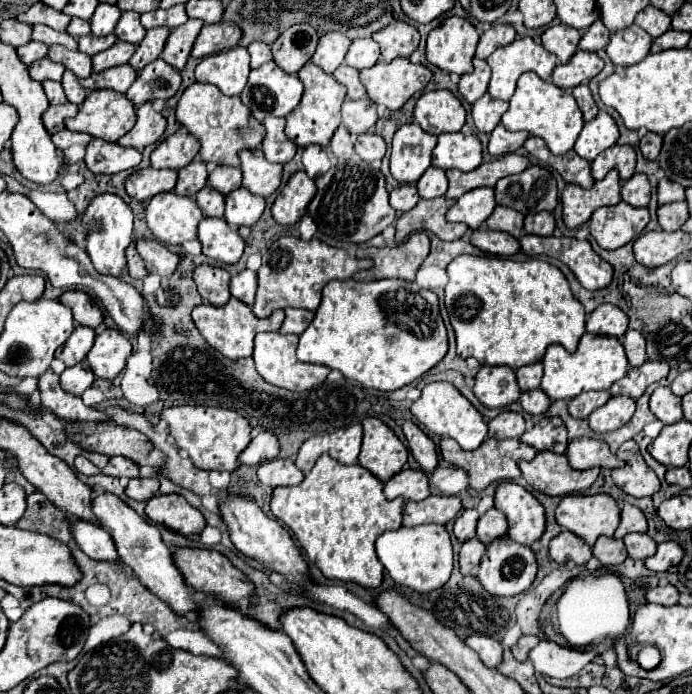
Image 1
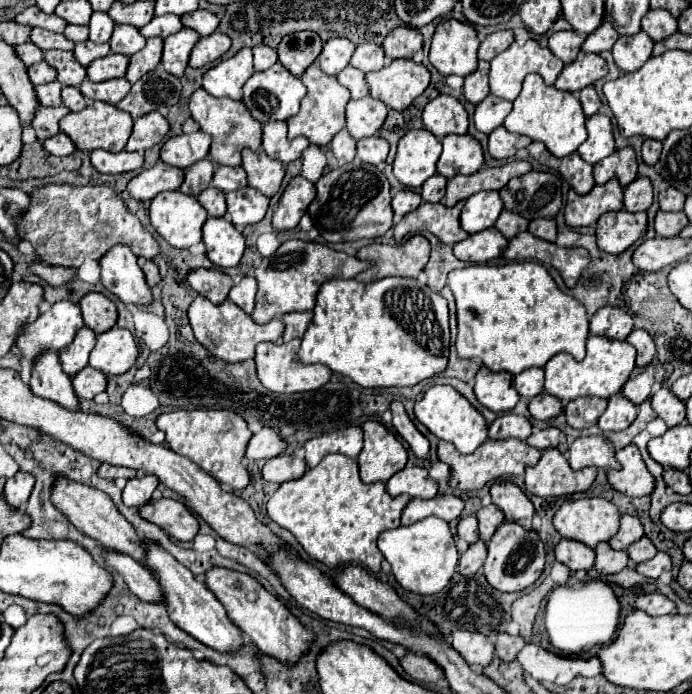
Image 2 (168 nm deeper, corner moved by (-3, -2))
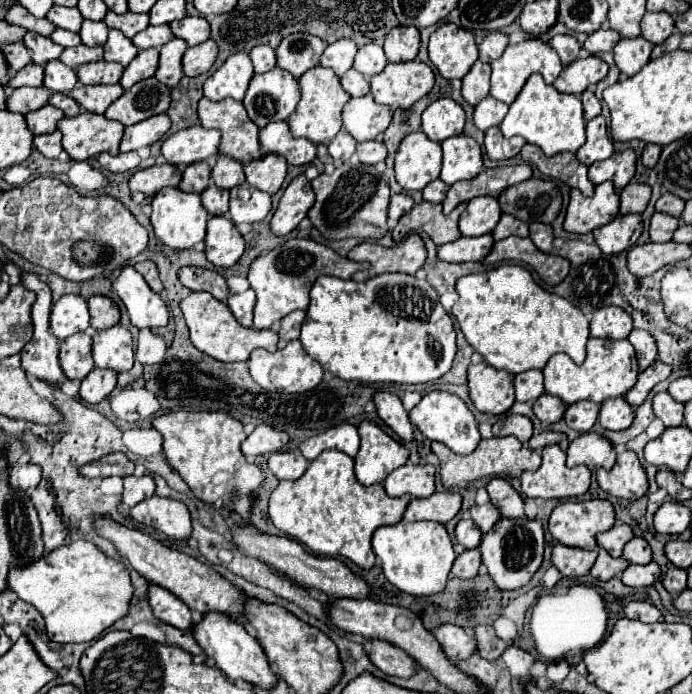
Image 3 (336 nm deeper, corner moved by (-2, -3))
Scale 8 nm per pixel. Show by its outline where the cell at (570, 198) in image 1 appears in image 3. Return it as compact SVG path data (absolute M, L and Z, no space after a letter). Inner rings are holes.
M611 181L595 185L593 197L583 197L579 189L571 189L571 201L565 215L565 231L591 233L609 223L619 213L619 195Z

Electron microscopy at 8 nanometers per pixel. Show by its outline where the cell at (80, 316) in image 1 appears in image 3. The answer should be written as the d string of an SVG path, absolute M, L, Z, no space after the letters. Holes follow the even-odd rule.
M93 295L87 299L89 303L89 311L91 311L91 327L101 331L101 329L109 329L115 323L119 323L119 307L103 295Z

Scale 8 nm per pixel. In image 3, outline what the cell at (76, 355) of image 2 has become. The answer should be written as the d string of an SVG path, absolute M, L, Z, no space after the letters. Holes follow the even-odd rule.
M75 333L67 341L61 341L59 361L69 379L83 379L93 369L91 343L93 339L89 333Z

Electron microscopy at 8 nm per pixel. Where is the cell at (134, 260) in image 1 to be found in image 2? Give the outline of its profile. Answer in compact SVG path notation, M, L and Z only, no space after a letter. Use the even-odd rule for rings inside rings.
M138 258L138 264L142 268L142 272L146 274L146 282L148 286L156 286L160 282L160 272L158 272L158 266L152 262L152 260L144 260L144 258Z

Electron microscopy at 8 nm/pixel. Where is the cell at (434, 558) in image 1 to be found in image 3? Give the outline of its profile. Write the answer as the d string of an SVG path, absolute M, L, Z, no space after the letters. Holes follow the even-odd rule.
M399 521L397 525L379 527L373 533L373 551L383 563L385 577L397 589L415 597L435 595L443 591L447 585L447 577L451 573L453 561L457 557L445 525L435 521L419 521L419 523Z

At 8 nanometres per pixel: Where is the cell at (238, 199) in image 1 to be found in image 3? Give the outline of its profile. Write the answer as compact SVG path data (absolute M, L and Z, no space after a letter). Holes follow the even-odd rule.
M247 183L231 189L229 215L235 225L263 221L269 211L271 211L271 195L255 189Z

